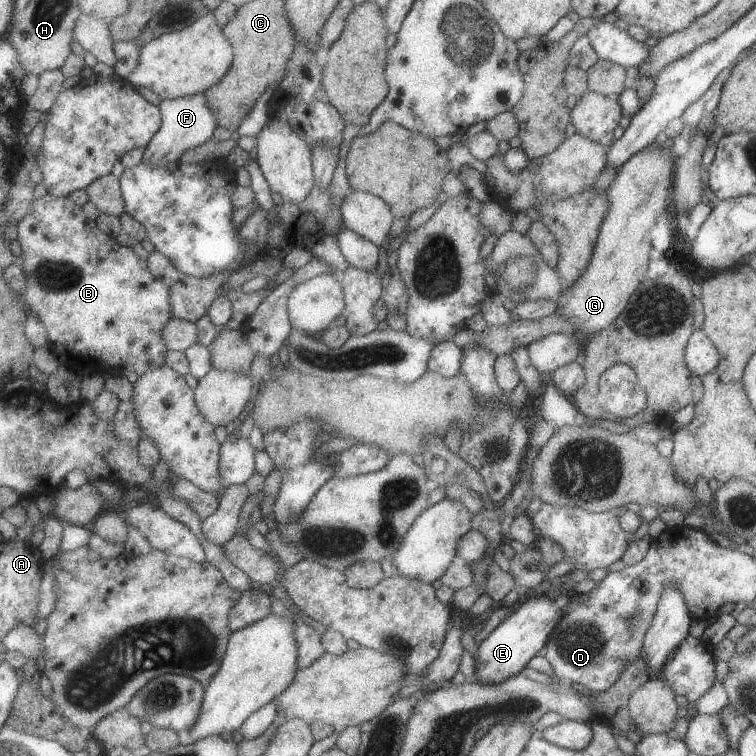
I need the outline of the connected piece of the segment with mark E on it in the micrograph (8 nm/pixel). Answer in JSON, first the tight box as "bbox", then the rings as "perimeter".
{"bbox":[473,595,561,684],"perimeter":[[[546,595],[531,597],[521,603],[477,644],[473,664],[475,682],[499,684],[526,668],[534,654],[545,646],[545,640],[549,638],[549,632],[555,628],[559,618],[561,618],[561,609],[555,606],[554,600]]]}

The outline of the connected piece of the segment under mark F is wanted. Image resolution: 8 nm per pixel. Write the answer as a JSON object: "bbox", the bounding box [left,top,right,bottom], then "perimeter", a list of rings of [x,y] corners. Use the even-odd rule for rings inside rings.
{"bbox":[145,93,217,168],"perimeter":[[[207,93],[192,94],[176,99],[162,99],[159,108],[161,108],[164,123],[160,131],[153,137],[152,142],[146,147],[145,164],[153,165],[153,168],[176,166],[188,150],[204,145],[213,139],[217,126],[216,116],[209,106]]]}

